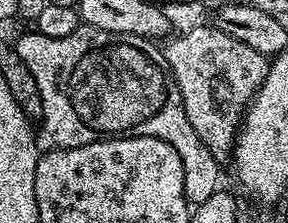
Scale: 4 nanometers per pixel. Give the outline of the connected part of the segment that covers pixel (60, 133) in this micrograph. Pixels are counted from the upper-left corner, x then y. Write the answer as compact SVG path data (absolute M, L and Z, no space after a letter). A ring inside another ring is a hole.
M79 25L76 33L68 33L68 37L59 39L44 37L34 29L31 30L31 35L22 35L16 39L16 46L24 65L28 65L32 77L36 77L36 89L40 89L42 102L40 123L41 126L46 126L55 148L88 145L95 143L99 137L156 137L160 141L168 141L168 145L172 145L172 149L180 153L180 161L184 165L184 193L190 204L208 201L208 197L212 197L212 193L223 186L223 164L208 149L208 145L200 141L196 129L192 129L188 113L184 113L184 101L180 97L174 74L170 71L165 50L155 40Z

